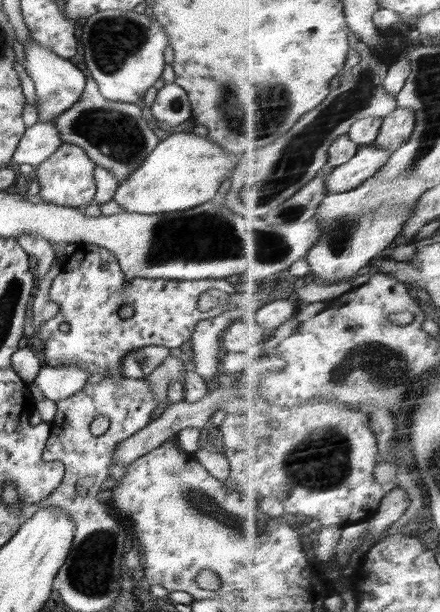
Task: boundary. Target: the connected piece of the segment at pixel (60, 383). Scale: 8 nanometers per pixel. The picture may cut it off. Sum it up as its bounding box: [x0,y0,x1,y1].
[34,364,90,402]

